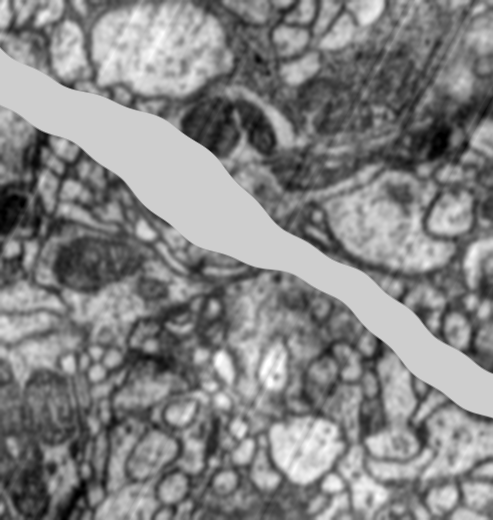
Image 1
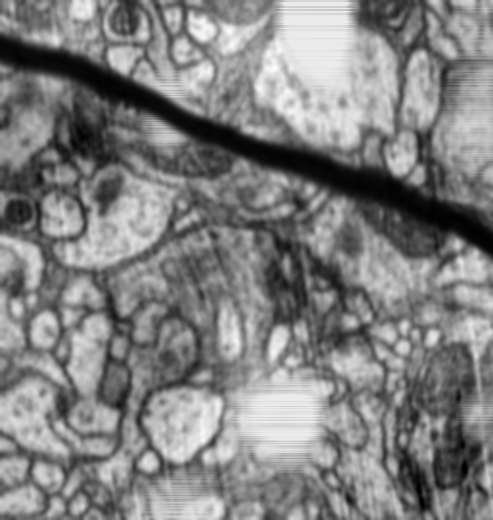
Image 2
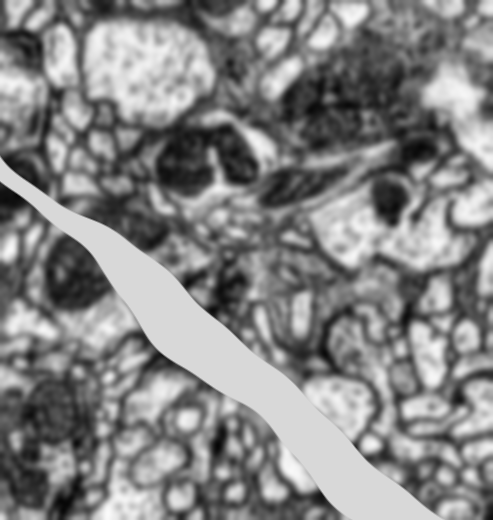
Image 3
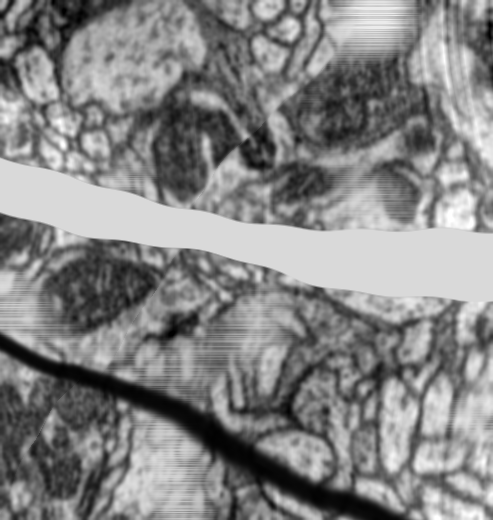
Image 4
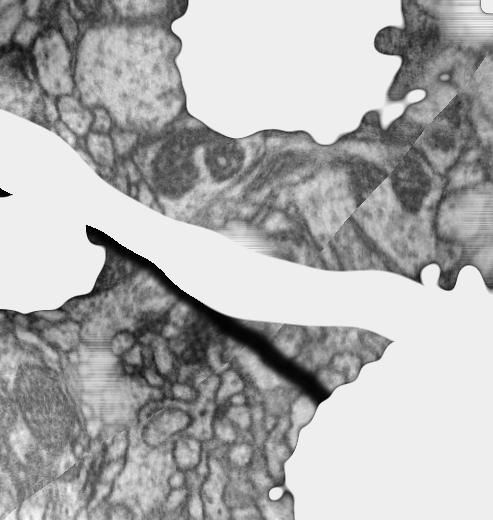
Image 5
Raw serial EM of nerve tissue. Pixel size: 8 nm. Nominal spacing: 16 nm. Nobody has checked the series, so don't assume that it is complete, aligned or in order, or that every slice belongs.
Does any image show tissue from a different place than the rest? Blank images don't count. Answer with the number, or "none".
none

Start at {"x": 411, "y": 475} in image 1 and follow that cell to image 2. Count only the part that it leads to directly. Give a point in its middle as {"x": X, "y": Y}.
{"x": 103, "y": 446}

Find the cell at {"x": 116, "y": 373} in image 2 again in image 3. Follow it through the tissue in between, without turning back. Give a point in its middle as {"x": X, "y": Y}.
{"x": 405, "y": 382}

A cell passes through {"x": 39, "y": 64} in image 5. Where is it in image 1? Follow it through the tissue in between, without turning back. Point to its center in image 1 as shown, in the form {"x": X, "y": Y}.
{"x": 69, "y": 59}

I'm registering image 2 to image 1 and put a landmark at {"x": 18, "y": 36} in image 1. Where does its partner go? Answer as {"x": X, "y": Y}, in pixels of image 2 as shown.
{"x": 472, "y": 70}

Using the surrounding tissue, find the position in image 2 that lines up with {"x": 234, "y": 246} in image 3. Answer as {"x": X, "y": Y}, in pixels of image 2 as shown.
{"x": 273, "y": 219}

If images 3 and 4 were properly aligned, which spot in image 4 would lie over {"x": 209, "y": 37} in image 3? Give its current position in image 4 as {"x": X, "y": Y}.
{"x": 199, "y": 10}

